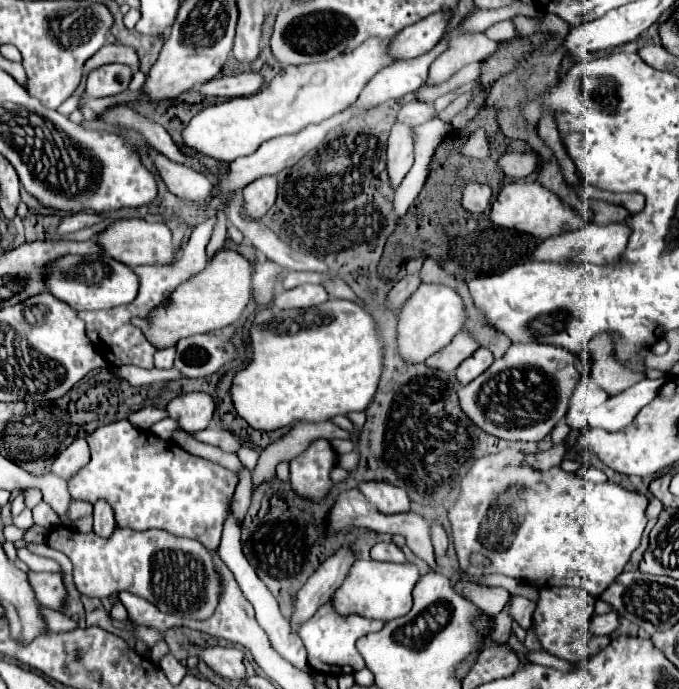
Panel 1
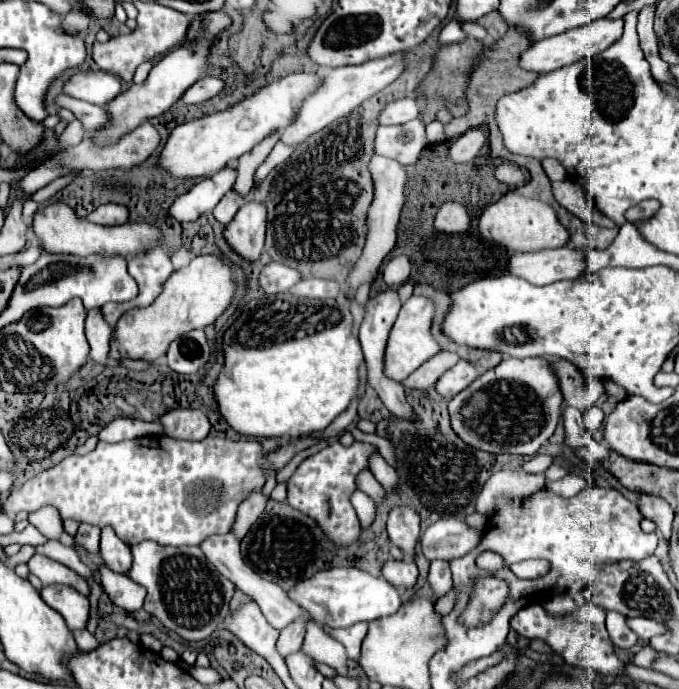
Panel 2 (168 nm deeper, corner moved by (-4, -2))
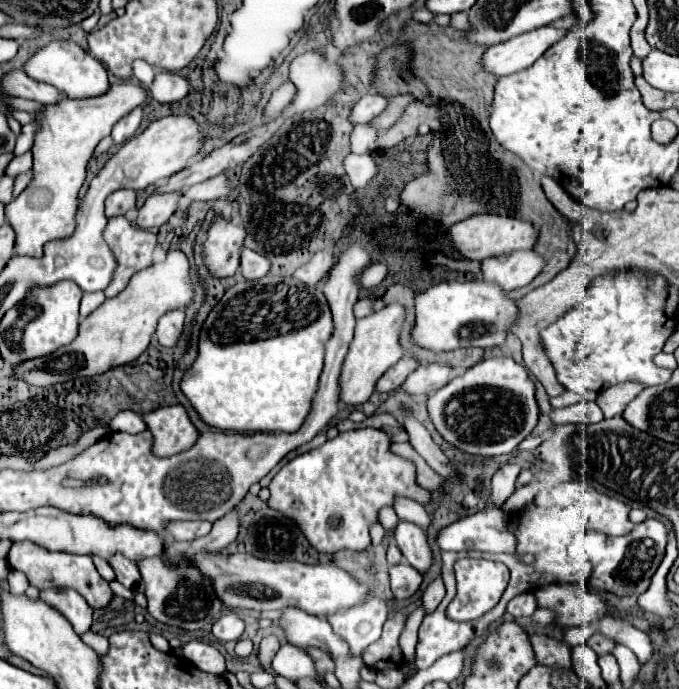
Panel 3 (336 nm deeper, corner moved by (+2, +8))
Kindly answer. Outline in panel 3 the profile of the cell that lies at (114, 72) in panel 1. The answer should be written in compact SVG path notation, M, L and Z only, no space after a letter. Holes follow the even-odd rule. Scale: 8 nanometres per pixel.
M56 40L44 46L38 54L34 54L26 66L24 72L40 82L48 82L54 88L60 88L62 92L68 92L68 98L88 98L88 96L100 96L108 90L108 72L102 62L92 58L88 52L84 52L78 44Z

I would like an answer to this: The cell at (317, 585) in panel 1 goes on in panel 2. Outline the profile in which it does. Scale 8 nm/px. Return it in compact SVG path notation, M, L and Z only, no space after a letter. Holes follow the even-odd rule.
M306 614L306 618L298 618L294 624L286 626L282 632L280 632L280 638L276 642L276 650L282 654L282 658L286 658L288 654L300 650L302 646L302 640L304 640L304 624L310 616Z

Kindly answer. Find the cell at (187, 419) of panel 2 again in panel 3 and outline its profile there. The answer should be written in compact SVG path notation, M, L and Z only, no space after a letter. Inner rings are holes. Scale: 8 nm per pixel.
M182 404L156 408L146 414L144 420L148 424L148 430L154 434L154 452L158 452L158 456L184 452L198 438L198 430Z

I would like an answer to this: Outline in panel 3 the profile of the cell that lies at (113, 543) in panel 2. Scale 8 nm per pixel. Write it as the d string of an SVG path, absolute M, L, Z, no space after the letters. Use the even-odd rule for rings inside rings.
M112 556L110 560L108 560L108 564L112 566L112 570L114 570L114 574L116 574L116 580L122 584L122 586L126 586L126 588L130 588L132 592L144 592L144 584L142 584L142 578L140 578L140 572L138 572L138 568L136 568L136 564L132 562L132 560L128 560L126 556Z

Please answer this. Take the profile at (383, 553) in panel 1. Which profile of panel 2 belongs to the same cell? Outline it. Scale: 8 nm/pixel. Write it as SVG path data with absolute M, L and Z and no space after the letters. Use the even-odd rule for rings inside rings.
M388 560L382 568L382 576L392 582L392 586L398 586L400 590L414 588L418 580L418 568L414 562L408 560Z

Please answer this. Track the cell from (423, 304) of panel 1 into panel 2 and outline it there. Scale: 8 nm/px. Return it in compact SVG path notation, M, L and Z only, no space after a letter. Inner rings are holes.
M410 296L402 304L402 310L390 330L388 344L386 344L386 358L384 358L386 374L390 374L390 378L396 378L396 382L402 382L404 378L408 378L420 364L424 364L428 358L432 358L434 354L440 352L438 344L434 342L434 338L430 334L432 312L434 312L432 300L428 300L424 296Z

